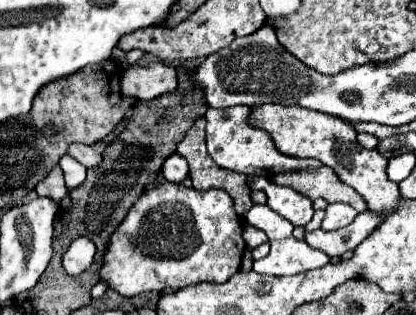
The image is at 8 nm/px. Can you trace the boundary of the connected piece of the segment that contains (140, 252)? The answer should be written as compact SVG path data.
M163 182L153 190L143 192L143 196L131 206L121 226L115 230L109 250L105 254L105 264L101 268L101 280L107 280L113 290L123 296L135 296L143 292L169 292L181 290L199 282L227 282L241 264L245 252L245 242L241 236L241 216L237 218L233 210L233 200L225 190L197 192L183 184Z

